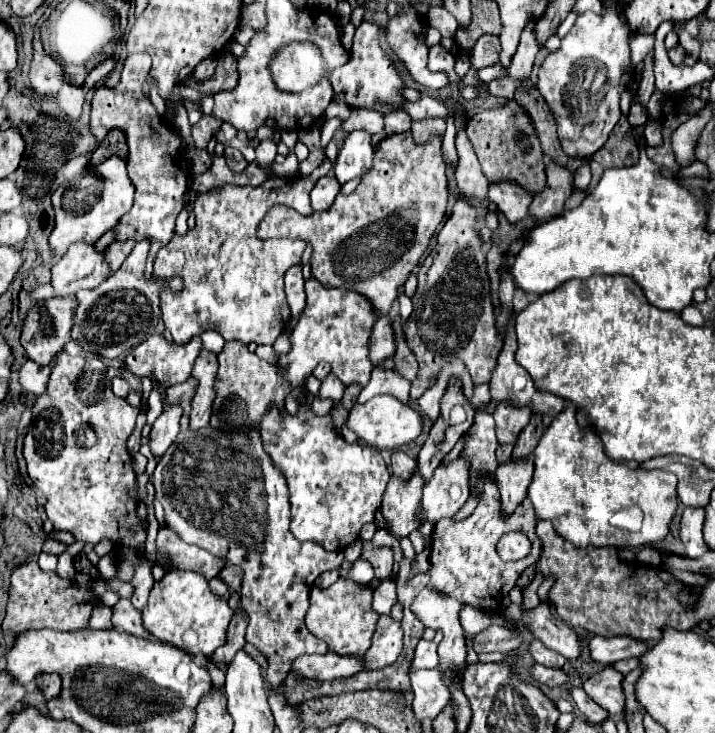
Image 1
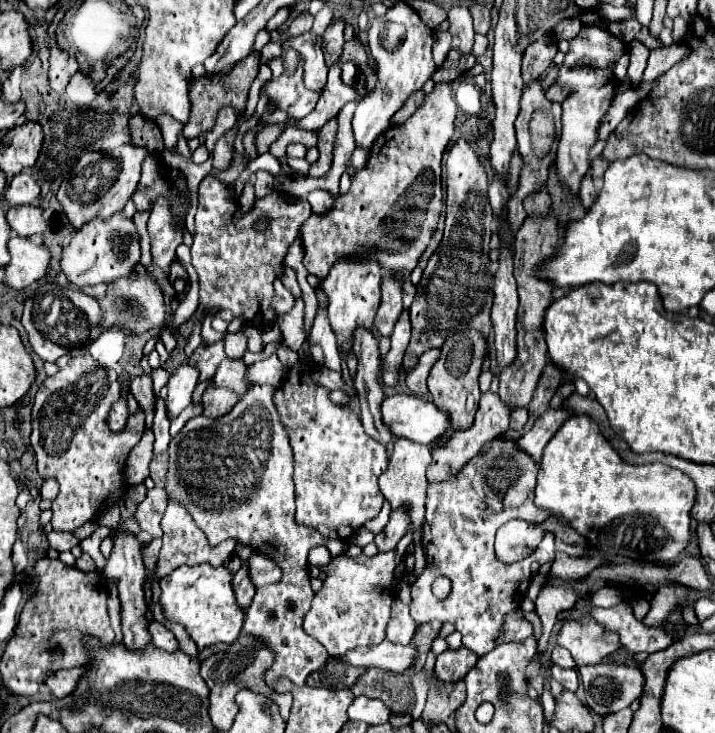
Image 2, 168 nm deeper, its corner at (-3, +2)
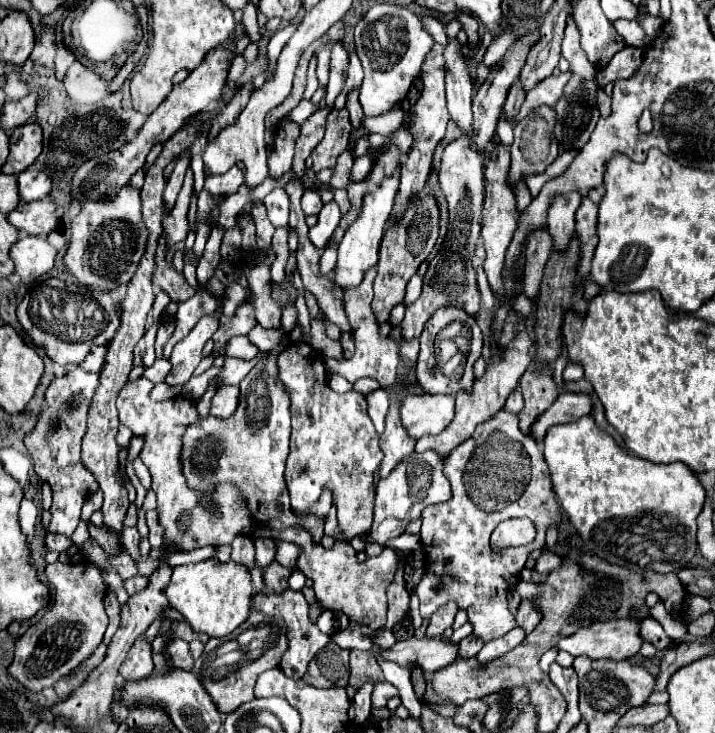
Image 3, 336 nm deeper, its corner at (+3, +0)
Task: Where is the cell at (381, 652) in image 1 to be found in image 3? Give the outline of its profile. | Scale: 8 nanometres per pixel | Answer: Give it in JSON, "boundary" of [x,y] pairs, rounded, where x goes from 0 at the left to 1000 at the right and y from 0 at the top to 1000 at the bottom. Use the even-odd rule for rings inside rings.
{"boundary":[[[561,764],[550,794],[541,802],[541,819],[544,819],[544,832],[541,832],[541,859],[550,859],[555,849],[561,849],[572,832],[572,808],[566,802],[566,789],[564,789],[564,769]]]}

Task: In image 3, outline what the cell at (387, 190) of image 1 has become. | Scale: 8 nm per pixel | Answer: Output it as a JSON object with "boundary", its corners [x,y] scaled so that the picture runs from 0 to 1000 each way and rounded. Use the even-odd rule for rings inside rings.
{"boundary":[[[608,60],[603,65],[603,71],[597,74],[594,85],[592,85],[592,95],[589,95],[589,112],[592,112],[592,126],[583,136],[583,142],[572,150],[572,158],[575,158],[575,169],[569,172],[569,177],[575,180],[578,186],[578,199],[572,205],[572,210],[564,210],[558,207],[550,196],[544,196],[538,202],[538,207],[530,210],[530,229],[524,229],[524,235],[519,235],[519,246],[505,246],[505,248],[488,248],[485,254],[485,262],[488,262],[488,273],[491,273],[491,286],[477,297],[474,303],[474,311],[469,314],[466,325],[463,327],[477,327],[480,325],[480,317],[485,314],[485,308],[491,306],[491,300],[497,300],[499,289],[502,289],[502,278],[505,278],[505,270],[508,270],[508,262],[513,262],[513,256],[524,256],[524,246],[530,246],[530,240],[541,240],[541,235],[550,235],[552,232],[552,224],[561,226],[561,254],[558,254],[558,262],[555,262],[555,270],[552,270],[552,295],[561,295],[569,281],[575,278],[578,267],[583,262],[592,259],[594,248],[597,248],[597,240],[600,240],[600,232],[603,232],[603,216],[606,216],[606,205],[608,199],[614,196],[614,191],[622,186],[622,175],[625,175],[625,166],[628,166],[628,158],[625,158],[625,145],[622,145],[622,98],[620,98],[620,63],[617,60]]]}

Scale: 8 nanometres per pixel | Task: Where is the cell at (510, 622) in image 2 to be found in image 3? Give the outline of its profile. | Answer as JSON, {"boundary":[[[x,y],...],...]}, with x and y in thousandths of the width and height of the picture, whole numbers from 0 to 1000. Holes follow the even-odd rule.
{"boundary":[[[731,819],[723,832],[723,854],[731,854],[734,862],[743,862],[757,846],[757,832],[745,819]]]}

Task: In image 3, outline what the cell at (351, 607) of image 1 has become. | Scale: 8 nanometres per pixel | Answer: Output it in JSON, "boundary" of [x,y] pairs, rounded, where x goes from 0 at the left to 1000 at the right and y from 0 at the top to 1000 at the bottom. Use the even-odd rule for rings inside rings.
{"boundary":[[[357,718],[359,734],[385,734],[385,737],[401,737],[421,748],[421,756],[415,761],[415,778],[421,778],[429,789],[438,791],[441,810],[452,829],[466,832],[480,843],[483,857],[505,859],[513,868],[522,868],[538,854],[538,838],[541,838],[541,816],[538,805],[550,794],[550,783],[555,778],[555,756],[547,748],[538,748],[527,761],[516,761],[510,767],[502,767],[497,759],[497,750],[488,739],[469,739],[466,748],[452,748],[443,739],[435,739],[435,729],[424,718],[407,718],[399,723],[382,723],[373,718]]]}

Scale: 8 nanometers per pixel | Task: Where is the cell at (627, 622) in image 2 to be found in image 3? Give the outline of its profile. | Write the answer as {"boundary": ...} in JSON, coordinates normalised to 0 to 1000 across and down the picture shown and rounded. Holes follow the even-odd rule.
{"boundary":[[[902,843],[902,846],[899,846],[897,868],[899,868],[902,876],[913,879],[919,887],[930,887],[930,884],[936,884],[936,881],[944,876],[941,870],[936,870],[936,868],[930,865],[930,859],[924,857],[924,851],[916,849],[916,846],[910,846],[910,843]]]}

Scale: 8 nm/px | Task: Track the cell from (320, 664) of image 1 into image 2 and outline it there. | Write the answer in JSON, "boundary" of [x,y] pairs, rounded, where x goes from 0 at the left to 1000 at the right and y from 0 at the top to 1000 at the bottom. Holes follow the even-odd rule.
{"boundary":[[[536,873],[527,881],[505,881],[494,884],[480,895],[491,909],[508,909],[508,911],[536,911],[547,917],[566,917],[580,898],[578,881],[555,881],[541,873]]]}

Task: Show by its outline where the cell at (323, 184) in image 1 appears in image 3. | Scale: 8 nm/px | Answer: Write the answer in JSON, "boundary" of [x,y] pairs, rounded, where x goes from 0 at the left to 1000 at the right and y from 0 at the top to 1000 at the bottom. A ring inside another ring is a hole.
{"boundary":[[[427,259],[424,270],[421,270],[421,286],[424,286],[424,292],[427,292],[427,295],[432,295],[432,292],[446,292],[449,284],[452,284],[452,276],[449,276],[446,265],[438,262],[438,259]]]}

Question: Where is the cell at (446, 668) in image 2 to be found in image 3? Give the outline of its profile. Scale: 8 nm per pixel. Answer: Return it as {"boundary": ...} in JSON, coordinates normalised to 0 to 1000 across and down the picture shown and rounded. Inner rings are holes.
{"boundary":[[[659,865],[659,868],[653,868],[653,870],[648,870],[648,873],[642,876],[642,895],[645,895],[645,898],[667,895],[673,884],[676,884],[676,873],[667,870],[664,865]]]}

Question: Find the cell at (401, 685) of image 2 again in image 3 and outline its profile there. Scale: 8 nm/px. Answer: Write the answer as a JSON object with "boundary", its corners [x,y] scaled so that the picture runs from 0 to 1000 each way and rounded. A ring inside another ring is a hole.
{"boundary":[[[491,887],[491,925],[488,930],[502,939],[510,930],[530,930],[536,928],[536,917],[522,898],[519,889],[505,889],[505,887]]]}

